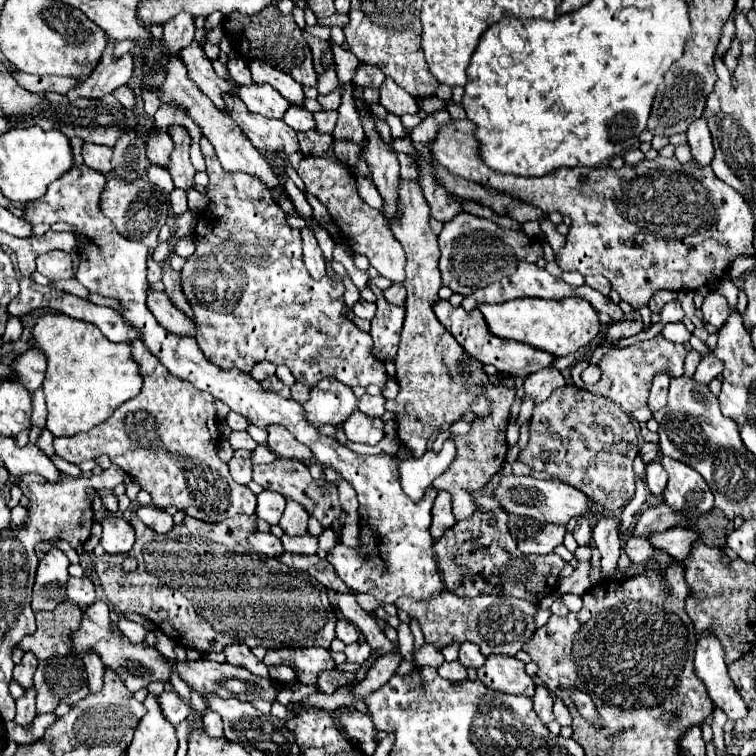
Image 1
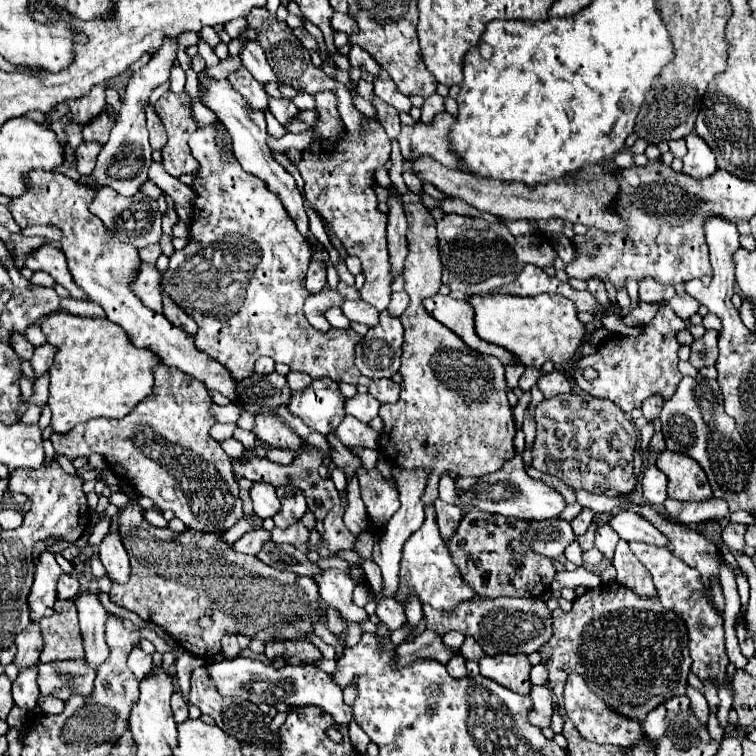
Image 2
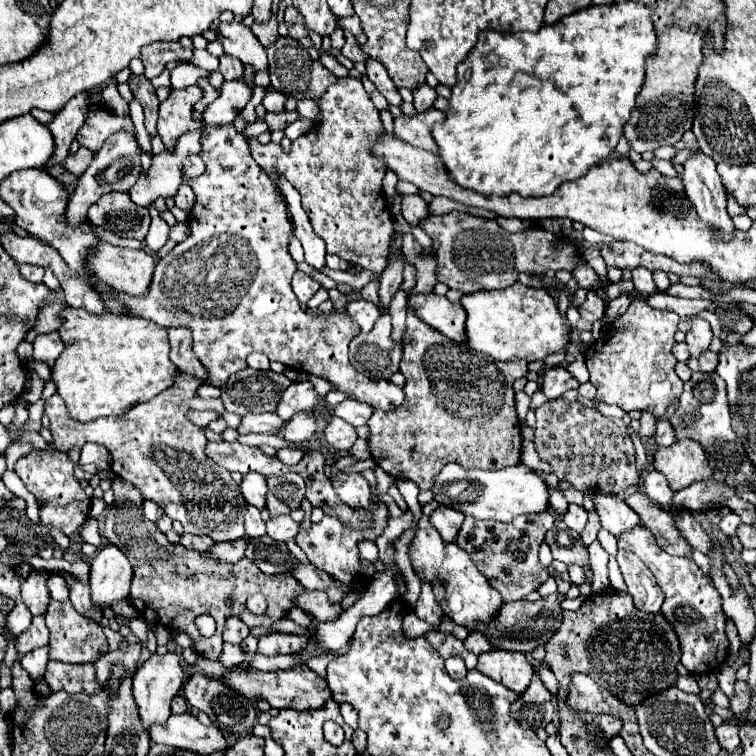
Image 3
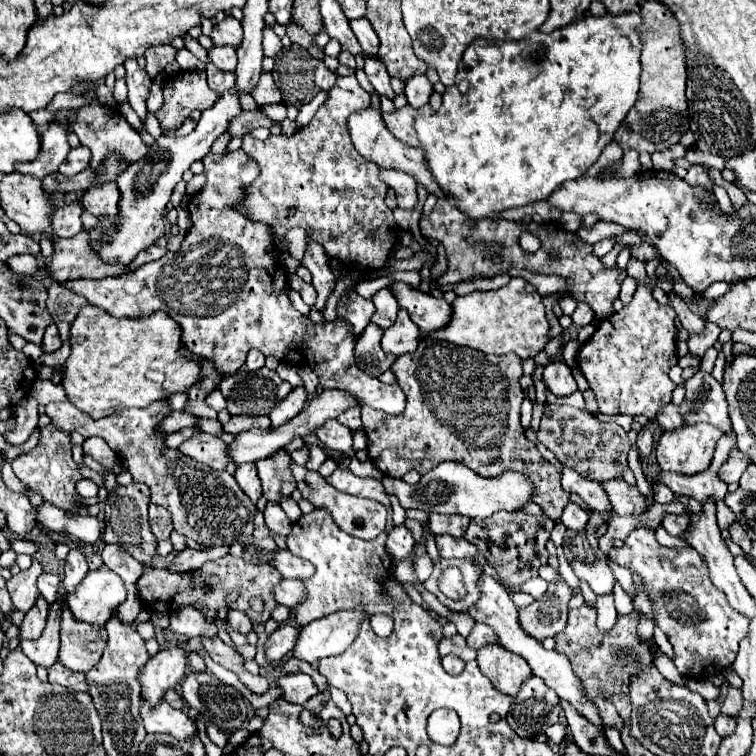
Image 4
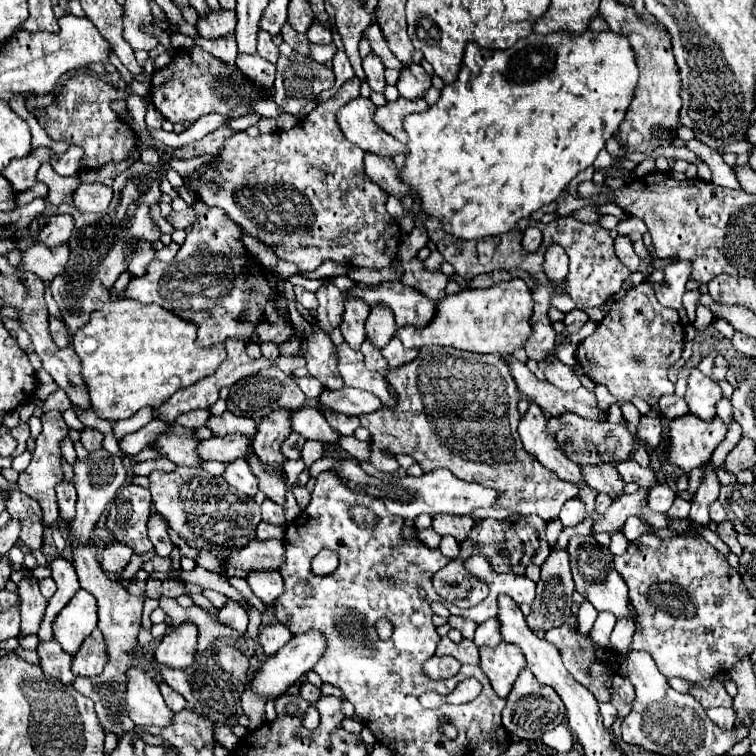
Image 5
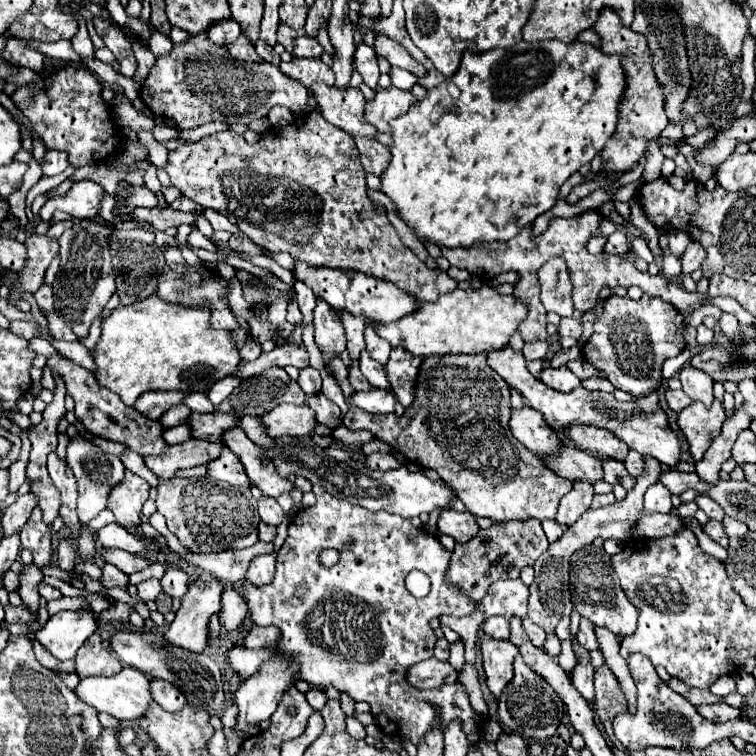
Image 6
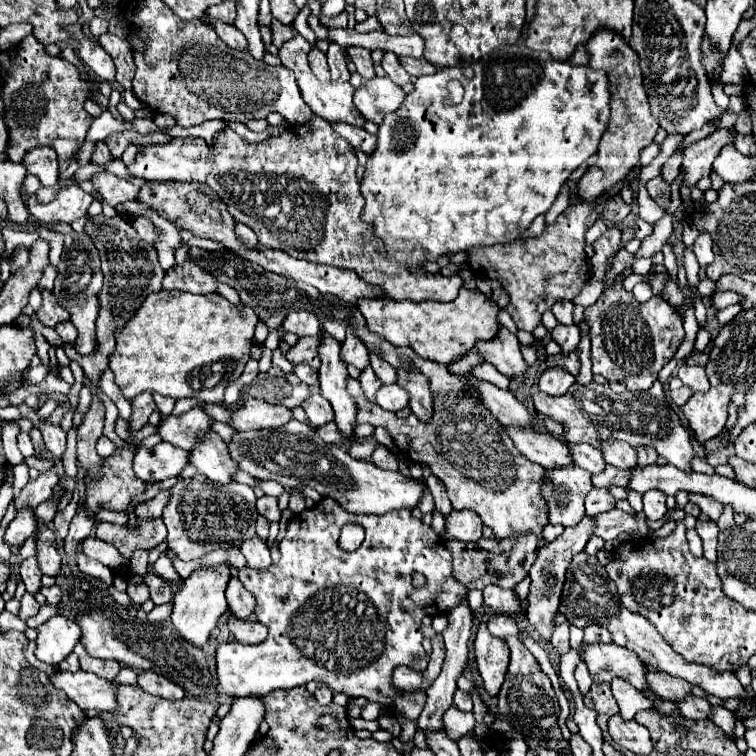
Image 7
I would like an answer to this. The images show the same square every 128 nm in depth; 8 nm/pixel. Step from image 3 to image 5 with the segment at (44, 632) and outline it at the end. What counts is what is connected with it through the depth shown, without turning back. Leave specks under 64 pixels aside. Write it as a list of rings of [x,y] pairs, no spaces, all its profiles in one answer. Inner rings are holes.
[[[24,578],[18,584],[18,588],[20,588],[18,592],[20,592],[20,598],[22,598],[22,634],[36,634],[38,628],[40,628],[44,610],[46,610],[46,598],[40,594],[38,582],[34,578]]]

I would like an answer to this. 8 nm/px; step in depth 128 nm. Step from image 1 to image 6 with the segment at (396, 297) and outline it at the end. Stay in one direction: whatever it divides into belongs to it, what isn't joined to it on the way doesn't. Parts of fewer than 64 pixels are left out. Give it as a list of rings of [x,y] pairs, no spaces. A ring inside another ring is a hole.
[[[392,348],[386,368],[386,376],[390,380],[392,390],[396,392],[396,398],[404,408],[410,406],[414,398],[414,384],[416,384],[416,374],[420,366],[420,358],[412,356],[410,352],[404,352],[404,348]]]

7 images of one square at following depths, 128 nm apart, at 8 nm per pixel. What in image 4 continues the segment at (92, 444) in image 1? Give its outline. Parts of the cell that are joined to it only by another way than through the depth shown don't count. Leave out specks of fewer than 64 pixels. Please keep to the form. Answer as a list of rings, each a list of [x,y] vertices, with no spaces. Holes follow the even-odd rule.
[[[214,390],[212,394],[208,394],[208,398],[206,398],[206,404],[208,404],[217,412],[220,412],[227,407],[226,398],[224,398],[224,396],[222,396],[218,390]],[[158,400],[148,408],[130,408],[100,420],[86,416],[68,402],[52,402],[46,406],[52,426],[58,426],[62,432],[78,432],[84,438],[104,438],[106,444],[120,454],[120,460],[132,474],[134,482],[144,482],[150,488],[150,500],[164,506],[172,514],[174,530],[178,534],[202,546],[230,546],[236,540],[250,536],[256,506],[248,500],[248,496],[244,496],[234,476],[226,470],[196,464],[196,460],[188,460],[188,456],[180,456],[180,450],[164,444],[166,434],[162,434],[158,426],[170,412],[172,408],[168,400]]]

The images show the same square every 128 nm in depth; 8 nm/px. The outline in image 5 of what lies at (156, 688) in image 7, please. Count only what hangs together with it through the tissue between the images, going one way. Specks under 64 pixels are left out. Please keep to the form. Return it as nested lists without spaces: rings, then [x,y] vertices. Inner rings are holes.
[[[160,682],[160,692],[162,692],[162,696],[164,696],[168,708],[172,708],[174,712],[180,712],[180,710],[186,708],[186,700],[184,700],[184,698],[174,690],[174,688],[170,688],[168,684]]]

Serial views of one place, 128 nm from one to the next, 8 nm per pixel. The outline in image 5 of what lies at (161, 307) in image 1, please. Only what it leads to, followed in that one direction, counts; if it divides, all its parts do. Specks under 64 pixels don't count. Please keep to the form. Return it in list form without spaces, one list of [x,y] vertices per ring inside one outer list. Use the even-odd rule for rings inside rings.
[[[32,244],[22,252],[22,268],[34,272],[44,282],[52,282],[52,278],[66,270],[68,254],[68,244],[62,244],[60,248],[44,248],[44,244]]]

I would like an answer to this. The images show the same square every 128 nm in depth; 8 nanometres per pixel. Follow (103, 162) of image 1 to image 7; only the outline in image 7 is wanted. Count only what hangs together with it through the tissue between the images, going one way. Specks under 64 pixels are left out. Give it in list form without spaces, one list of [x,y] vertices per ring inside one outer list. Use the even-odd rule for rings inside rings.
[[[36,148],[30,150],[24,156],[24,166],[28,170],[28,174],[34,174],[36,178],[40,178],[42,186],[52,186],[58,180],[58,160],[56,160],[56,152],[52,152],[52,148]]]

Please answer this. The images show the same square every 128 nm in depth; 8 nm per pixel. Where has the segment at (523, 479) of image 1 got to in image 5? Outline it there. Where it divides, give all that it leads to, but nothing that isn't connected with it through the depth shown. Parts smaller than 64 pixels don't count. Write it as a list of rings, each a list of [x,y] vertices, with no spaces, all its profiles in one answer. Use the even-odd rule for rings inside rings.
[[[342,460],[342,466],[334,470],[338,476],[346,478],[348,480],[348,486],[352,490],[360,488],[360,490],[366,490],[368,494],[376,496],[376,498],[382,498],[384,504],[386,504],[386,510],[396,514],[396,516],[402,516],[402,518],[410,518],[414,520],[418,514],[426,512],[430,516],[434,514],[472,514],[474,510],[478,508],[492,508],[498,500],[498,492],[494,492],[494,488],[486,488],[482,484],[476,484],[476,482],[464,482],[460,478],[456,478],[452,472],[448,472],[446,468],[440,468],[440,470],[432,470],[432,472],[426,472],[418,478],[412,478],[412,476],[406,476],[402,480],[392,480],[392,482],[382,482],[370,474],[366,474],[358,462],[354,460]]]

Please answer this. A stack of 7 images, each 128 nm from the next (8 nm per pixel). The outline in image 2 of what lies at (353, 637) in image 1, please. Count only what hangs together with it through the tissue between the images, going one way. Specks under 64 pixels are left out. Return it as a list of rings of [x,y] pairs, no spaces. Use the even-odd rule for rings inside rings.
[[[328,608],[328,628],[329,630],[336,636],[344,636],[344,632],[346,632],[347,625],[342,620],[339,612],[336,610],[332,610],[332,608]]]

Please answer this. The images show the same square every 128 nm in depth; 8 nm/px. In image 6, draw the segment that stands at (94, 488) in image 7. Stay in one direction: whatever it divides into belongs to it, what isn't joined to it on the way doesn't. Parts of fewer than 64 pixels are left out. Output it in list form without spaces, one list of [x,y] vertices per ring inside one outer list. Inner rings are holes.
[[[126,470],[124,480],[112,490],[110,498],[108,498],[108,508],[114,512],[116,516],[116,524],[120,524],[122,528],[132,528],[132,526],[140,526],[142,520],[142,506],[148,498],[148,484]]]

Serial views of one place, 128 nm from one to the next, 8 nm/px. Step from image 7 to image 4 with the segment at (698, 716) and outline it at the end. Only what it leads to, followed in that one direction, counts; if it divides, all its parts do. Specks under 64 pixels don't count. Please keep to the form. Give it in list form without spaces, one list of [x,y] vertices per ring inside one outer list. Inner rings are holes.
[[[720,714],[720,716],[714,720],[714,728],[716,728],[716,732],[720,732],[722,738],[732,736],[732,732],[736,730],[736,720],[730,718],[730,716],[726,716],[726,714]]]

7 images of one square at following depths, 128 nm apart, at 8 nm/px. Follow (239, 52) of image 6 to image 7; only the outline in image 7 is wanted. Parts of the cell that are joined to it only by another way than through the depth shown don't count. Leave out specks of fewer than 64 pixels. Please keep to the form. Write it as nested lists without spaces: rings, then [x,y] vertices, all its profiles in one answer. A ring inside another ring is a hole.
[[[206,16],[206,22],[214,26],[216,34],[224,40],[224,44],[228,44],[230,48],[236,48],[236,50],[246,52],[246,40],[244,40],[244,34],[242,34],[236,26],[224,24],[224,22],[220,22],[220,20],[210,20],[208,16]]]

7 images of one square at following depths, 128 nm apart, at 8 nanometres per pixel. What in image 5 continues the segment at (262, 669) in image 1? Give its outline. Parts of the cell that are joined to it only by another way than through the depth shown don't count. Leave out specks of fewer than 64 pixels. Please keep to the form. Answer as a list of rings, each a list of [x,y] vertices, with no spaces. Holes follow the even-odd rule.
[[[228,600],[224,608],[220,608],[218,612],[218,620],[230,628],[236,628],[238,632],[246,632],[246,626],[248,626],[248,612],[238,604],[238,602],[232,602]]]

